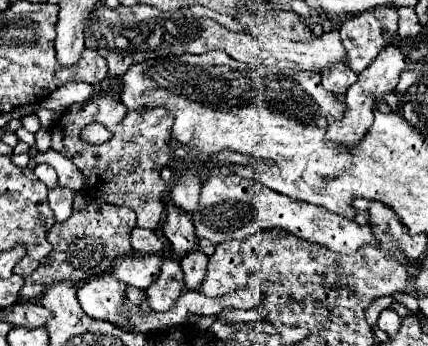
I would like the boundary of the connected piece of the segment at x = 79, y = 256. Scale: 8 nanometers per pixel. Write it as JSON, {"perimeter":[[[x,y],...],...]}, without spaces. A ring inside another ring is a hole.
{"perimeter":[[[97,199],[89,201],[85,211],[75,211],[67,221],[55,223],[47,233],[47,241],[53,245],[53,251],[41,259],[39,267],[31,275],[25,277],[21,299],[39,301],[47,287],[59,281],[71,281],[79,285],[103,275],[111,275],[117,259],[133,255],[131,231],[135,225],[135,213],[131,209]]]}

